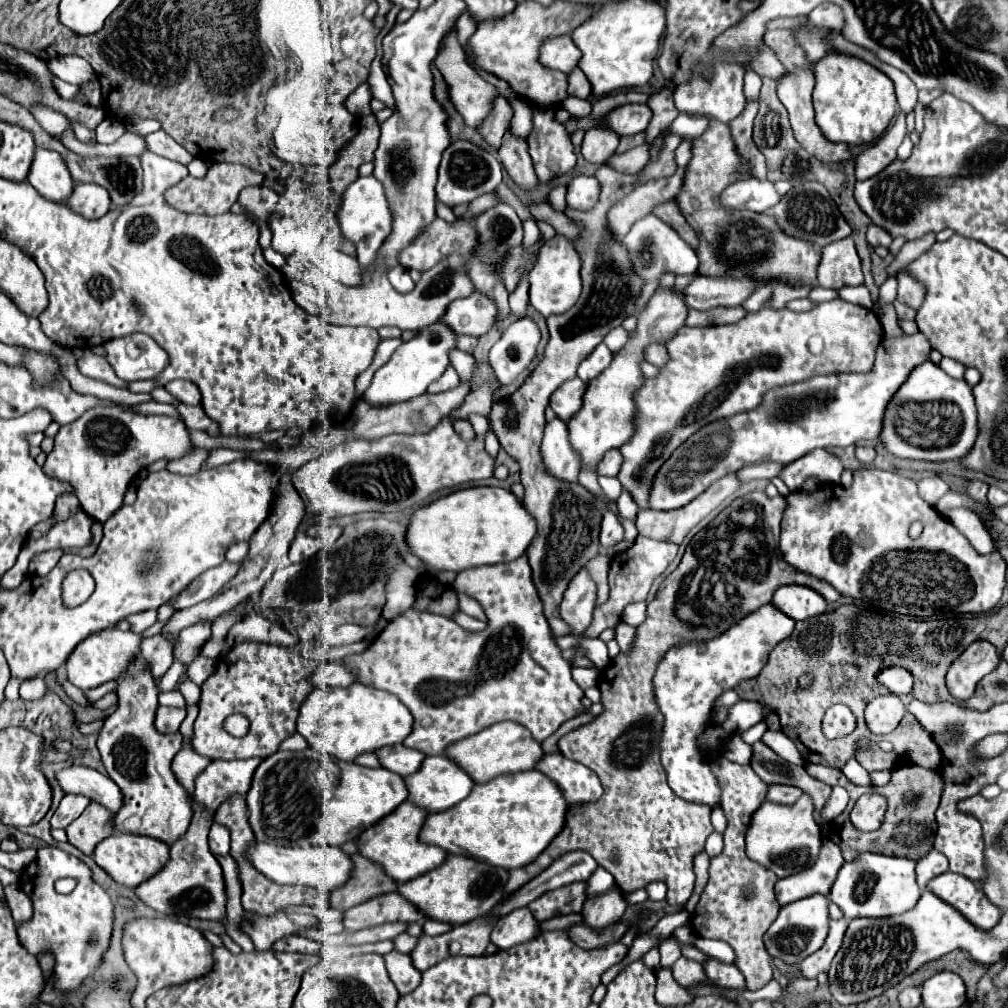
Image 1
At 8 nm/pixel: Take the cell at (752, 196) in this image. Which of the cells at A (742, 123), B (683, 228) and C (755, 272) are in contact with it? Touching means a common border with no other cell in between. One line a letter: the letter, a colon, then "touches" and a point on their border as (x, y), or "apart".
A: touches (759, 177)
B: apart
C: touches (738, 208)

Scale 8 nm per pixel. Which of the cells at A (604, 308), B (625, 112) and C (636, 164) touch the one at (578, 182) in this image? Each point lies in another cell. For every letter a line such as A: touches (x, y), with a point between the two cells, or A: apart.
A: touches (594, 204)
B: apart
C: apart

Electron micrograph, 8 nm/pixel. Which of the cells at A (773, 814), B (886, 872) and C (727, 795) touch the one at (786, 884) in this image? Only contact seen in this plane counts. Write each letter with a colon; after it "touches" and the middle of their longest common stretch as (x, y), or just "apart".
A: touches (806, 866)
B: touches (835, 877)
C: touches (775, 893)

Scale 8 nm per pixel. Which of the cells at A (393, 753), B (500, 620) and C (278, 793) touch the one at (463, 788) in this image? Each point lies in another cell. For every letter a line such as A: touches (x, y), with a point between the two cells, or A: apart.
A: touches (418, 768)
B: touches (435, 754)
C: touches (407, 788)

